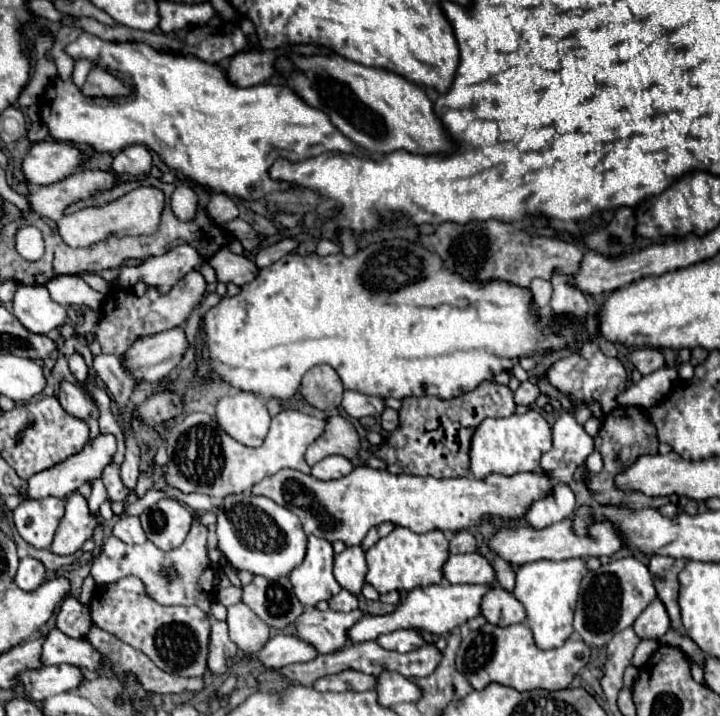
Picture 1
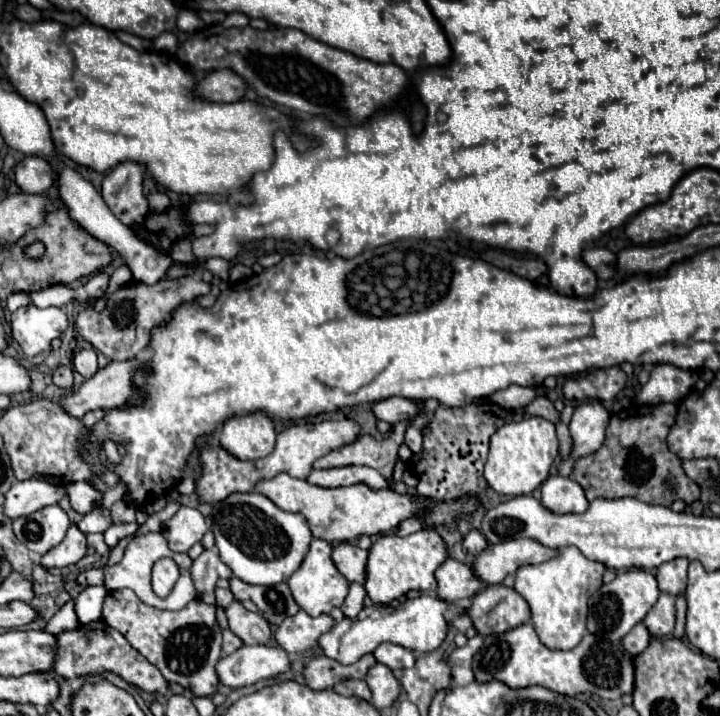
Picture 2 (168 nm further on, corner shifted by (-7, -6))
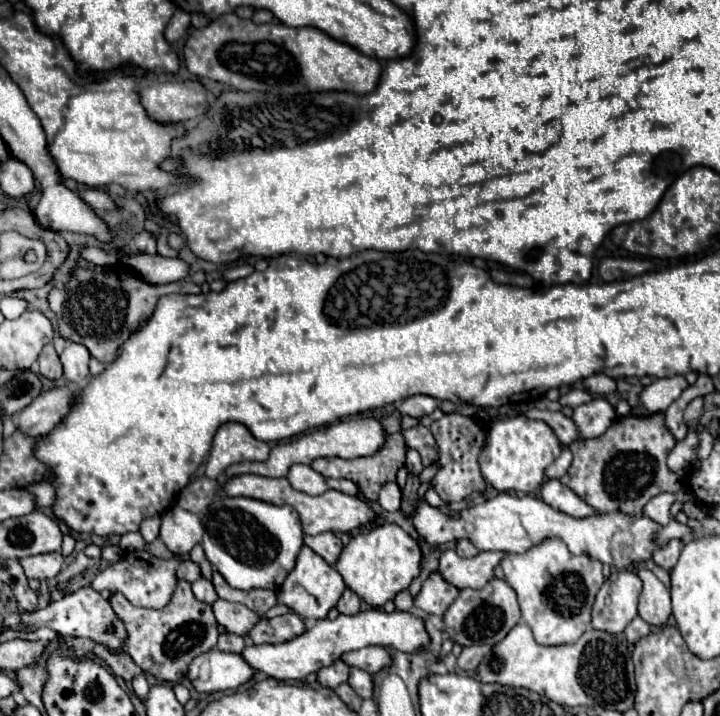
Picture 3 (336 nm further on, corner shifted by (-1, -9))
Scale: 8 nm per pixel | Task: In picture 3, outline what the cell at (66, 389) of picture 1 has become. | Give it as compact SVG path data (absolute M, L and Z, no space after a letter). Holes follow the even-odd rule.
M46 344L40 358L38 358L38 364L40 364L40 374L44 378L50 378L50 380L58 380L62 378L62 364L60 364L60 358L54 350L52 344Z

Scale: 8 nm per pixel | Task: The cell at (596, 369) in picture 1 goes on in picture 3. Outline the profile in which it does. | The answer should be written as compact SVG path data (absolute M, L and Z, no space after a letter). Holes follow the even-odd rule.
M594 374L594 376L584 380L584 388L590 394L602 394L604 396L604 394L616 390L616 382L612 378L608 378L606 374Z

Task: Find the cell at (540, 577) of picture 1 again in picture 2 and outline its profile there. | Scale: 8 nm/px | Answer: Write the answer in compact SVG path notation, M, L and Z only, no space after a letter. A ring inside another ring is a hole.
M576 547L560 549L560 555L540 563L540 565L526 565L516 571L516 585L514 589L526 599L532 609L532 627L536 629L540 641L548 649L574 649L584 631L586 631L586 613L588 613L588 599L600 587L604 565L584 557Z

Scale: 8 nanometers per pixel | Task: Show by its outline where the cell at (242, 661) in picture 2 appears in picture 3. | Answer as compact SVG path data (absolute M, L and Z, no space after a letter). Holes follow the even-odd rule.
M212 648L200 656L196 656L190 666L186 678L192 682L196 692L220 692L234 690L240 684L252 678L252 670L240 662L238 654L224 654L218 648Z

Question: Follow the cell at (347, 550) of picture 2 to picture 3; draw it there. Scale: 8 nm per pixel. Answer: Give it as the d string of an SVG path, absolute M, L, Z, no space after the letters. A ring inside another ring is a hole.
M322 532L316 536L304 536L304 544L312 548L316 554L320 554L328 564L334 564L340 550L342 550L342 540L334 532Z

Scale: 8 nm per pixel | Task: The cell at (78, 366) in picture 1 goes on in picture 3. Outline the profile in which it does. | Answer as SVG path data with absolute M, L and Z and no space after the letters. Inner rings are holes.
M69 342L68 346L64 348L64 352L60 354L60 360L64 364L64 378L68 382L84 384L90 378L90 372L88 372L90 354L88 354L86 346Z

